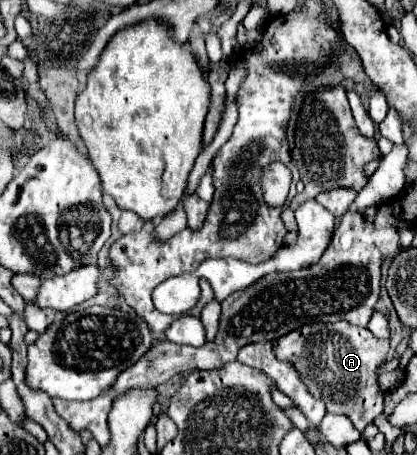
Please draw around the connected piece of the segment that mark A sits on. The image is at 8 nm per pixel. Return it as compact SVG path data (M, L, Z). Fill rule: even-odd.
M308 323L272 343L274 355L298 371L312 397L324 399L326 411L346 415L358 431L364 431L384 411L384 393L378 387L376 369L386 361L388 341L376 339L368 329L338 323Z

